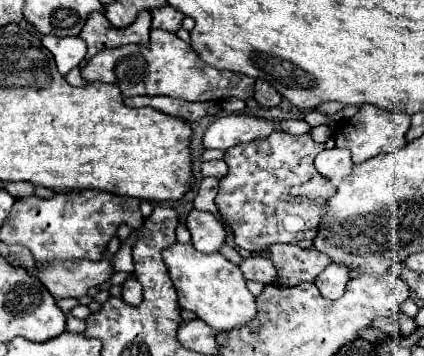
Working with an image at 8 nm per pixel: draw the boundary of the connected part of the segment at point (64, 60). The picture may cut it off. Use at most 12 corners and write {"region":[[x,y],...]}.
{"region":[[42,37],[56,67],[68,75],[86,57],[80,37]]}

